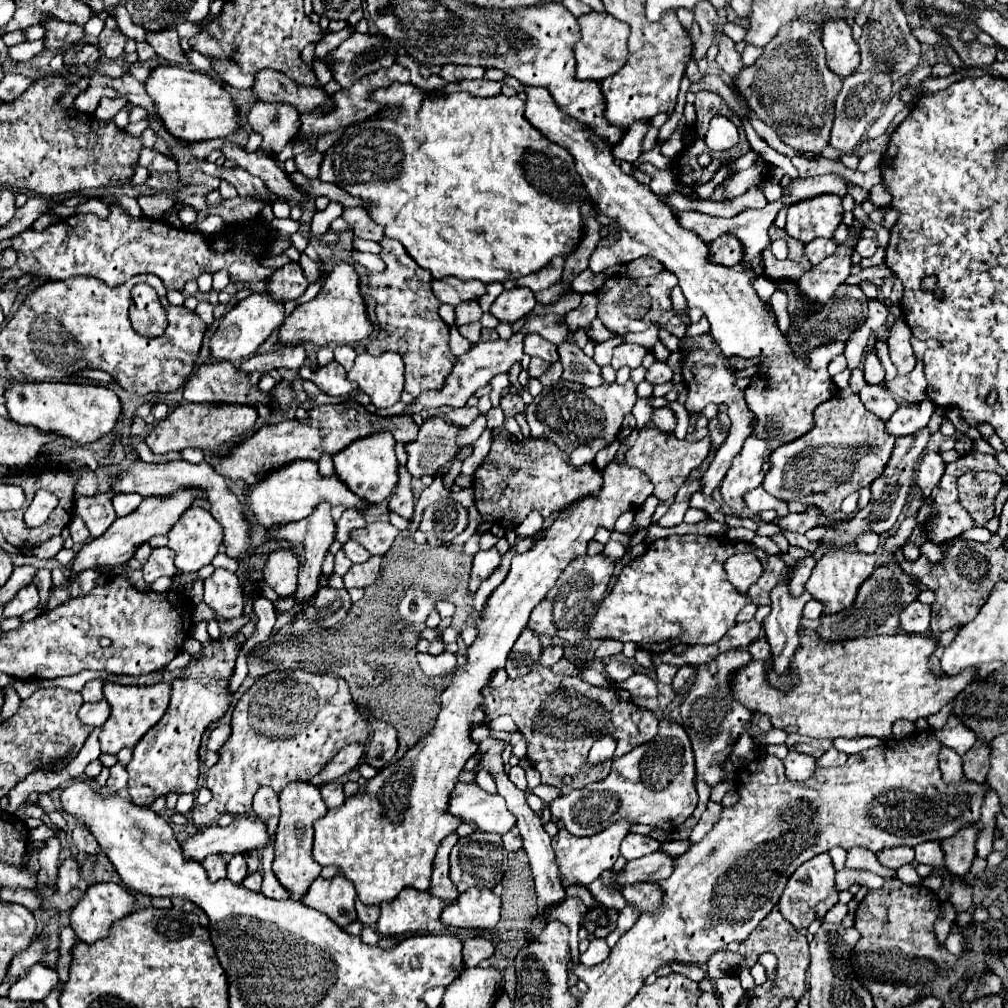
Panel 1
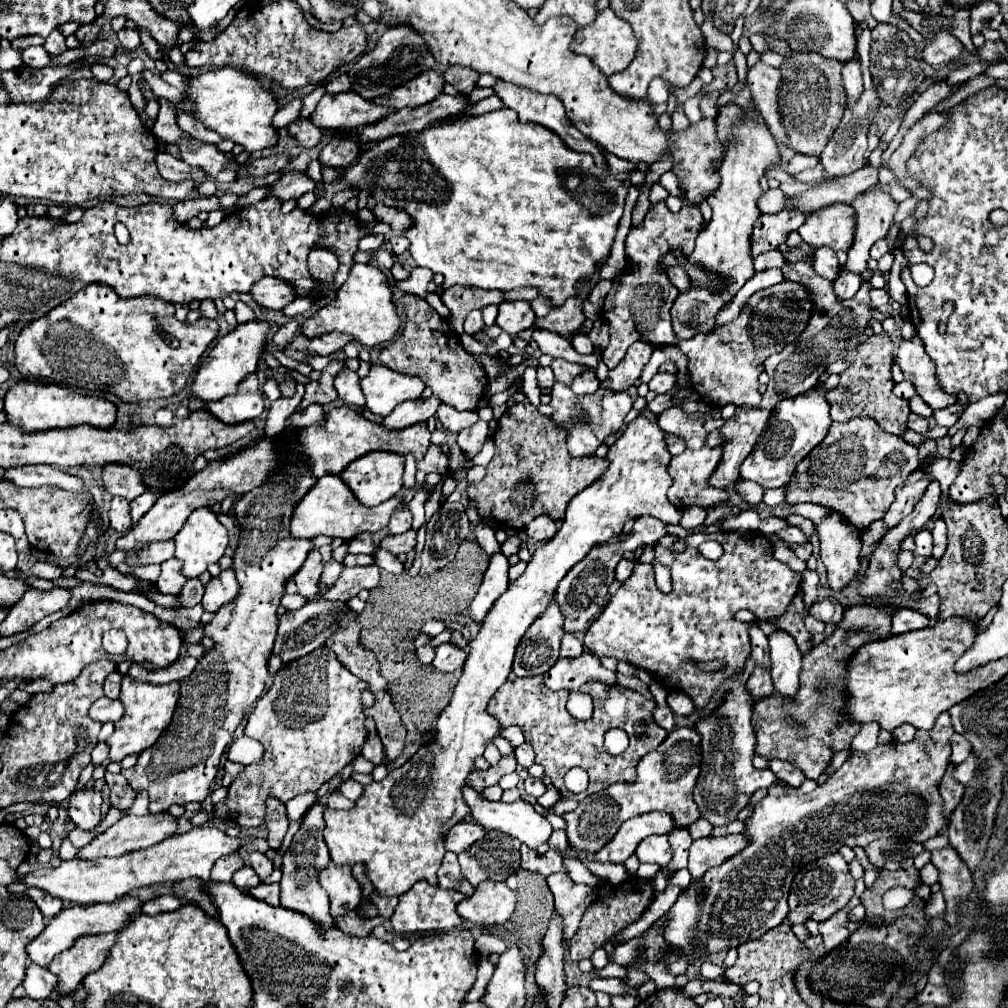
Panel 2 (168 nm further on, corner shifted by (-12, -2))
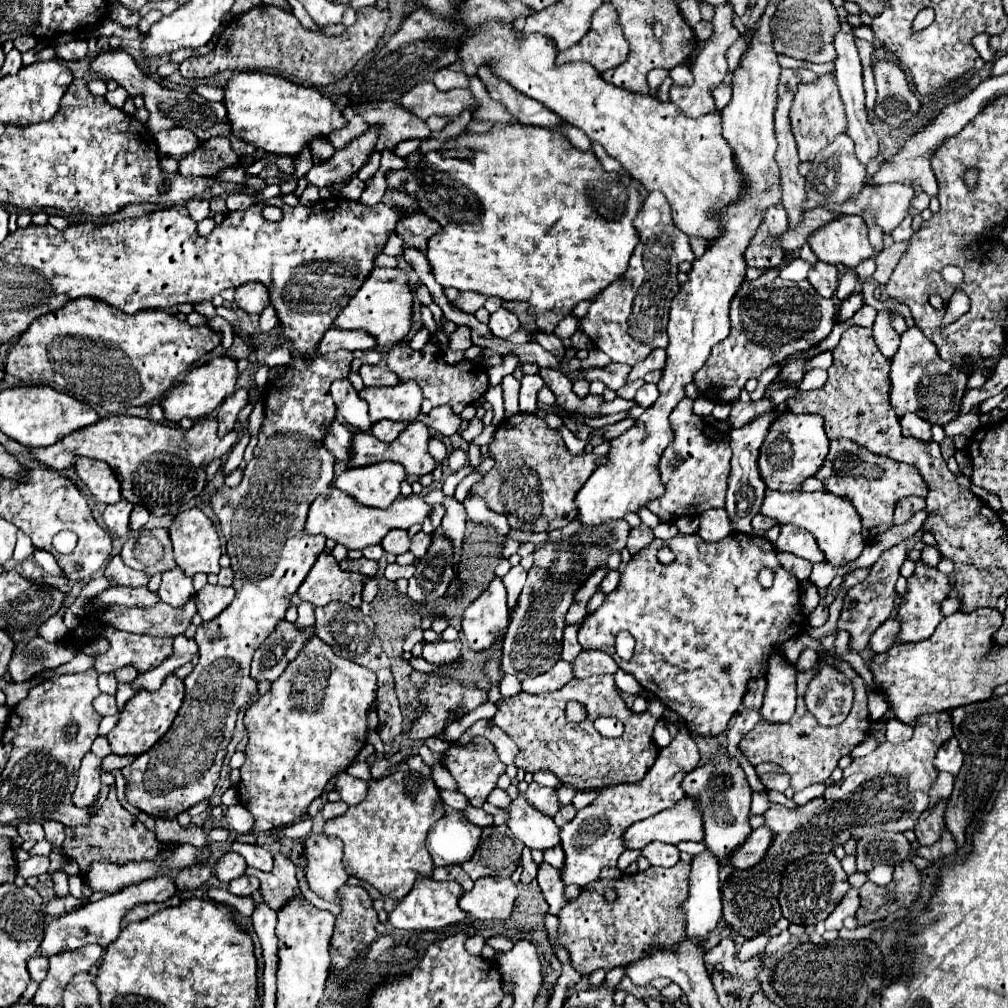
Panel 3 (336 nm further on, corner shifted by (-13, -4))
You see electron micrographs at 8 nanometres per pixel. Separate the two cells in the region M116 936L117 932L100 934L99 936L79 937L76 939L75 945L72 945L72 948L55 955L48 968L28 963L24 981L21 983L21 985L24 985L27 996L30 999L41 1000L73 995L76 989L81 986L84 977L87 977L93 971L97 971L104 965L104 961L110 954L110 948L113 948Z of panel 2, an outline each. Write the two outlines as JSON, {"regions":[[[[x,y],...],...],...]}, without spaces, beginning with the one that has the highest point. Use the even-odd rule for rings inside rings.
{"regions":[[[[117,932],[82,936],[76,939],[72,948],[55,955],[48,965],[48,971],[57,978],[53,997],[73,995],[84,977],[100,969],[110,954],[110,948],[113,948],[116,936]]],[[[28,963],[26,975],[21,985],[24,985],[27,996],[30,999],[41,1000],[53,997],[57,978],[48,968],[34,963]]]]}

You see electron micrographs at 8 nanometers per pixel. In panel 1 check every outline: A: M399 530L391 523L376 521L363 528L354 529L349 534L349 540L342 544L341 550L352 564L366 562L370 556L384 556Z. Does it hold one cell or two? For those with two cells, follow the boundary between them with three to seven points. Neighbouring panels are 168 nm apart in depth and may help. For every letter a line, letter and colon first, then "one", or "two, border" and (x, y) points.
A: two, border (349, 540), (355, 540), (370, 555)

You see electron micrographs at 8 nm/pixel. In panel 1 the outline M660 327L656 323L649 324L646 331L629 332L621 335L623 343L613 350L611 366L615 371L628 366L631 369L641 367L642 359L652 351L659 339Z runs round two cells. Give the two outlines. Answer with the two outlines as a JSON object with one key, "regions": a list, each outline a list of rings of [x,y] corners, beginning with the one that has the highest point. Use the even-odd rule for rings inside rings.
{"regions":[[[[652,322],[649,324],[646,331],[643,332],[629,332],[621,335],[623,342],[631,342],[637,345],[642,345],[652,351],[655,343],[659,339],[660,327],[656,323]]],[[[623,342],[613,350],[611,366],[614,367],[615,371],[626,365],[631,369],[641,367],[642,359],[650,351],[650,349],[642,347],[642,345]]]]}

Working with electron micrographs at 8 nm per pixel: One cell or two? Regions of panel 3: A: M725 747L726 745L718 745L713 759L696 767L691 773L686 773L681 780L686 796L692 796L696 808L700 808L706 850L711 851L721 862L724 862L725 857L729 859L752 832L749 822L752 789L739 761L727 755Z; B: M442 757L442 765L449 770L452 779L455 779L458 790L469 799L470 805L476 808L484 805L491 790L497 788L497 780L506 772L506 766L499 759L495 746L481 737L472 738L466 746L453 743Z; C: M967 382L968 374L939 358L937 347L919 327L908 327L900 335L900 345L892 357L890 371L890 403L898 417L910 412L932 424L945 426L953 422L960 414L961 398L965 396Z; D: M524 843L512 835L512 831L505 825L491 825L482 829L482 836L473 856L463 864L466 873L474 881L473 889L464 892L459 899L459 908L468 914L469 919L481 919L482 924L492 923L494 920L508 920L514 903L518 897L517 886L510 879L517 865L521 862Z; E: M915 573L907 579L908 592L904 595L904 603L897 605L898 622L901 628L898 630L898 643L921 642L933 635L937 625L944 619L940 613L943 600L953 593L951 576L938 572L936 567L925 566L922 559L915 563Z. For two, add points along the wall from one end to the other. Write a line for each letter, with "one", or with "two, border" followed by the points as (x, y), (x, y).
A: one
B: one
C: one
D: two, border (509, 878), (507, 876), (481, 876), (474, 881)
E: one

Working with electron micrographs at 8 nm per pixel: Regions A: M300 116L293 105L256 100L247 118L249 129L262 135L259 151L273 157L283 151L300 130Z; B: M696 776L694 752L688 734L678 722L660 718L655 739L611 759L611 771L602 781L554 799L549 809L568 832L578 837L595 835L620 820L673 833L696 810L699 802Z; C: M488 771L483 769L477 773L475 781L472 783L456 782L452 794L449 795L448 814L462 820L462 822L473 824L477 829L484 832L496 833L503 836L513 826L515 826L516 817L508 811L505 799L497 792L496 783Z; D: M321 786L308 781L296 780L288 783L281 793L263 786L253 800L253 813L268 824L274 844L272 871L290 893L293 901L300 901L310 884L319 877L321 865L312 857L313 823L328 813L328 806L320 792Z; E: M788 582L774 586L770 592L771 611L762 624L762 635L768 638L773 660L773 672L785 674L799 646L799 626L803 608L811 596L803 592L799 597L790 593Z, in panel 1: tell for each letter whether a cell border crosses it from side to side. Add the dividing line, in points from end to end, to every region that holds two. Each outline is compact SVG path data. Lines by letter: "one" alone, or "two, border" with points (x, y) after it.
A: one
B: one
C: two, border (474, 782), (487, 792), (497, 794)
D: two, border (279, 793), (280, 814), (272, 837)
E: one

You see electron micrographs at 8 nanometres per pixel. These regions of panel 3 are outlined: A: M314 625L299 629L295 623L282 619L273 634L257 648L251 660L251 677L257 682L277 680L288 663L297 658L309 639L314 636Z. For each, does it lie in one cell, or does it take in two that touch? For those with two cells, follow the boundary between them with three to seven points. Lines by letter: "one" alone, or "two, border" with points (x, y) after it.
A: one

